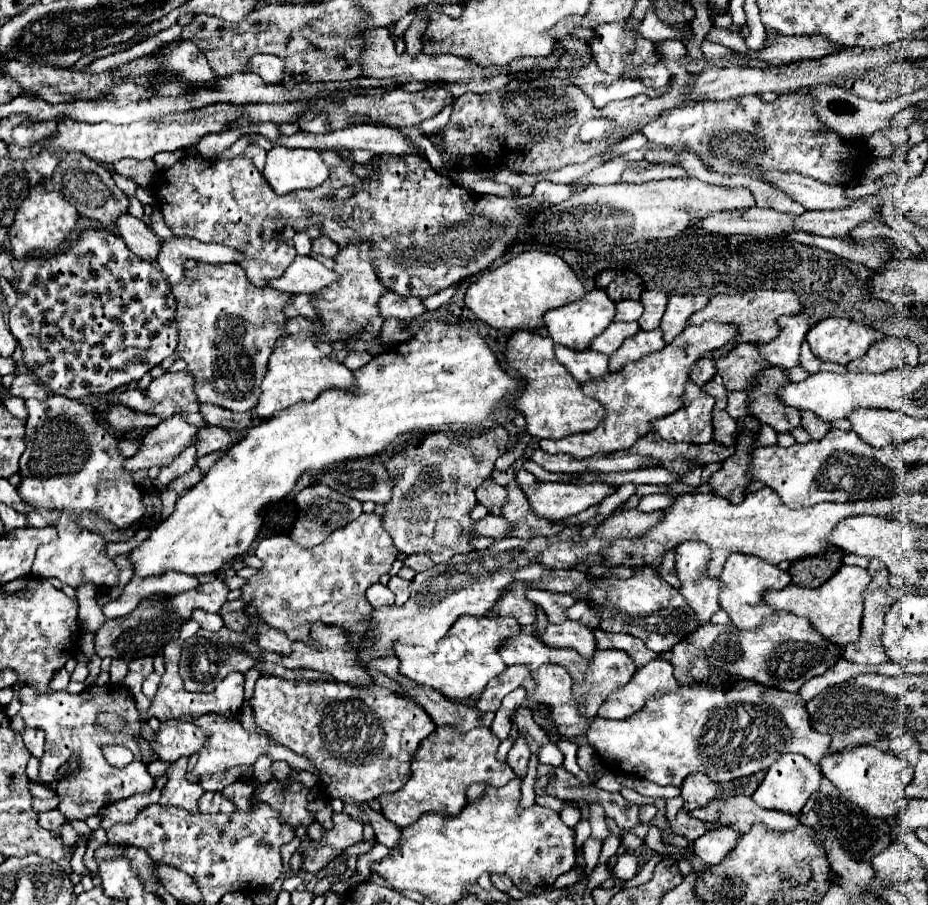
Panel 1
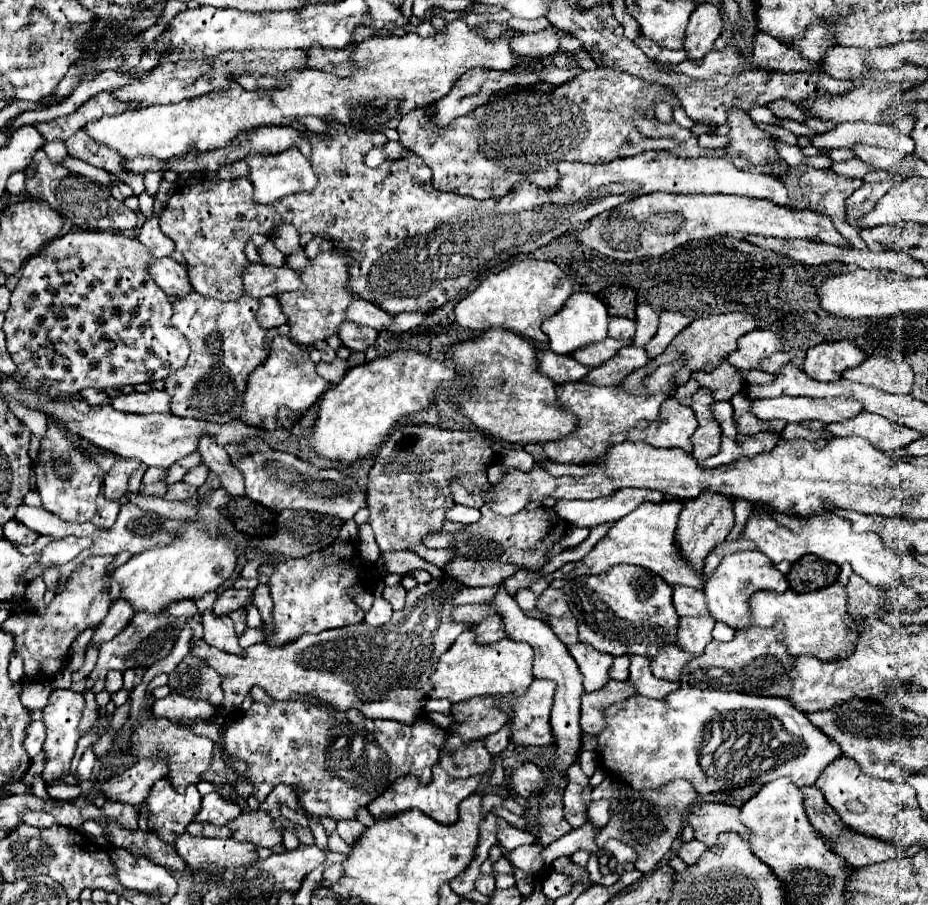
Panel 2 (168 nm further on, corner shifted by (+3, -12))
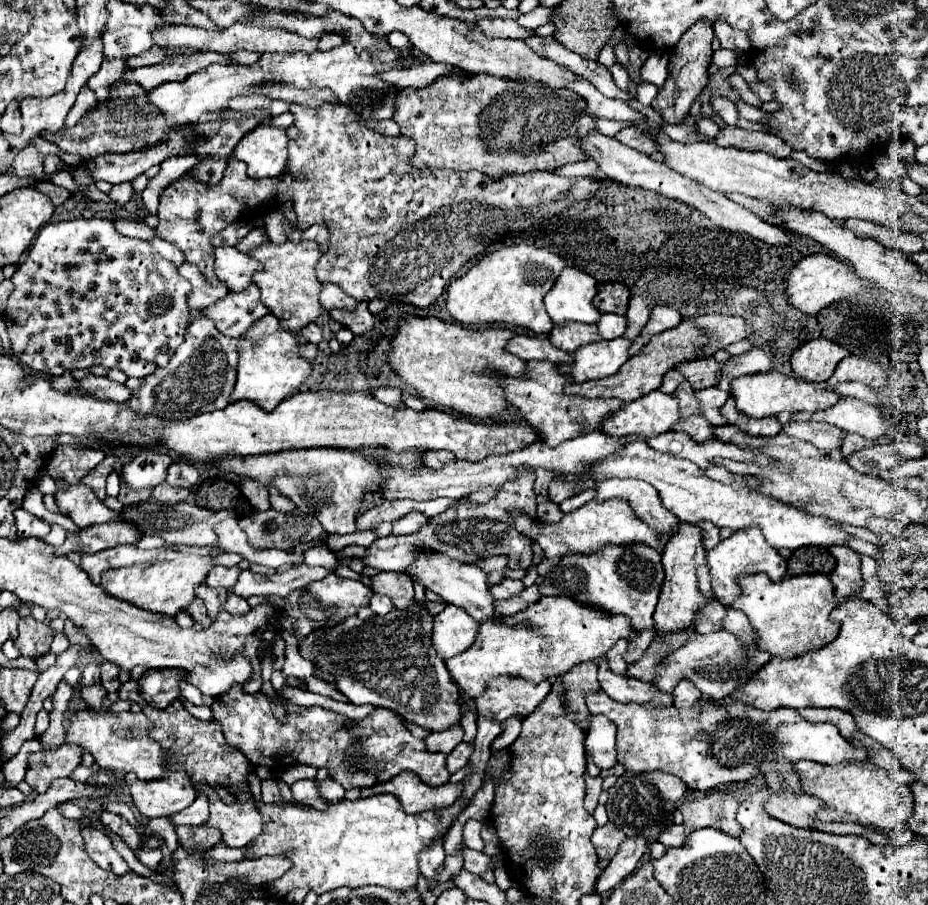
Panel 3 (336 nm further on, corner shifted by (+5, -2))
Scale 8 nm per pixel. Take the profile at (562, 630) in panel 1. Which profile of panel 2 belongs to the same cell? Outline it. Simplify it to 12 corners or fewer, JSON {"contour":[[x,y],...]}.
{"contour":[[590,644],[568,648],[576,660],[584,690],[592,692],[610,680],[612,656]]}

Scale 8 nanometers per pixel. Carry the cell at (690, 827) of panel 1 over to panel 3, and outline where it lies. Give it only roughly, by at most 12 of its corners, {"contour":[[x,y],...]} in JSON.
{"contour":[[710,792],[684,802],[686,832],[718,828],[740,836],[738,800]]}

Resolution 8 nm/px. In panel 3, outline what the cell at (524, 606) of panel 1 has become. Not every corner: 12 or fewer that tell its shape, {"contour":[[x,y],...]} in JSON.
{"contour":[[446,604],[434,618],[432,644],[442,658],[466,650],[480,624]]}

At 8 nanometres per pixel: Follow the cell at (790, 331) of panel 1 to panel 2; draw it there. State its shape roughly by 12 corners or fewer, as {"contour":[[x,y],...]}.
{"contour":[[758,328],[744,334],[726,360],[740,370],[754,370],[782,342]]}

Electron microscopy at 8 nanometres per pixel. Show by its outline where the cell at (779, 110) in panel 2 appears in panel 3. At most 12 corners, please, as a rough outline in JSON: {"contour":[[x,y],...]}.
{"contour":[[756,82],[750,90],[762,100],[774,100],[774,90],[768,84]]}

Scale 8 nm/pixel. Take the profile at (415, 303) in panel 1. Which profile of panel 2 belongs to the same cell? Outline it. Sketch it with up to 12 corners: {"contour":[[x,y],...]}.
{"contour":[[352,300],[346,320],[384,330],[392,316],[366,300]]}

